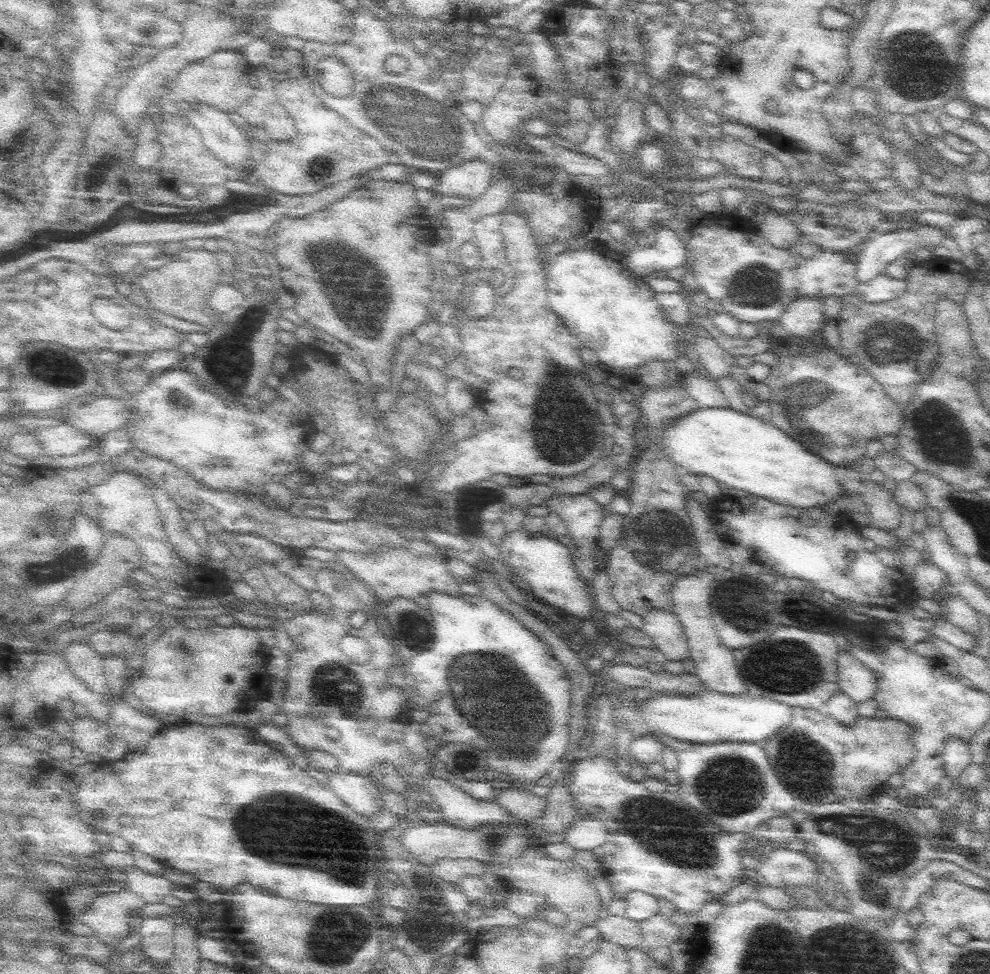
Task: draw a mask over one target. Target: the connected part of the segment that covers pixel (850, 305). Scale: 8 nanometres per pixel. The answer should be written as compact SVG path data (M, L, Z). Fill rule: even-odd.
M934 256L924 262L914 264L909 269L905 278L906 290L898 298L877 304L867 304L859 294L843 297L843 308L835 320L841 339L840 352L868 370L884 387L886 394L904 408L916 396L920 383L929 377L928 374L934 372L939 362L940 349L935 332L935 314L939 300L945 296L948 300L963 305L968 289L973 283L973 275L974 271L961 261L955 262L952 258L943 259Z

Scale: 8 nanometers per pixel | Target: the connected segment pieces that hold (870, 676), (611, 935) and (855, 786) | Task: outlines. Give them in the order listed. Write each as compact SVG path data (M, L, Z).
M839 650L838 677L840 688L857 703L872 700L878 690L876 674L847 650Z
M605 913L595 925L600 929L604 941L612 941L623 946L626 951L641 946L643 932L639 922L630 920L625 914L619 916Z
M794 708L794 719L790 721L790 726L786 726L782 732L778 732L772 740L766 742L764 748L767 757L774 770L778 772L780 780L786 786L790 786L796 799L795 808L808 806L804 802L829 803L844 800L844 798L858 798L862 802L876 798L884 794L888 778L892 774L902 773L907 764L914 760L915 746L913 743L914 728L911 728L904 721L895 718L866 718L859 716L855 723L849 725L840 724L835 716L828 710L804 710L804 708Z

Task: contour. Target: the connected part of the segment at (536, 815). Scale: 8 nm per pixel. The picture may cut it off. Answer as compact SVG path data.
M508 788L496 792L494 799L518 820L532 822L540 820L546 811L546 797L531 793L529 789Z

